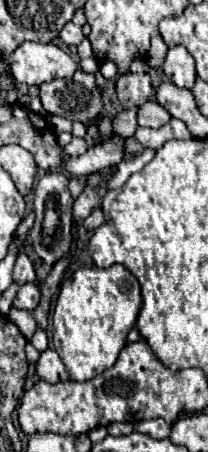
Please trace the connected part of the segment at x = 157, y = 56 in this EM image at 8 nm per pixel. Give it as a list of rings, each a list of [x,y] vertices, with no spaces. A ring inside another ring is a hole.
[[[154,36],[150,52],[148,52],[148,66],[154,68],[154,70],[160,70],[160,66],[164,64],[164,54],[166,52],[168,52],[168,46],[164,44],[162,36]]]

